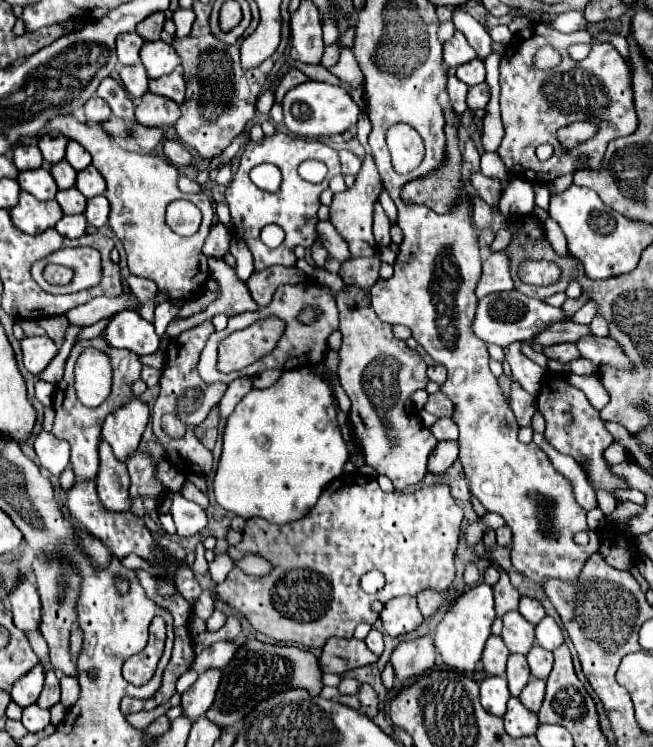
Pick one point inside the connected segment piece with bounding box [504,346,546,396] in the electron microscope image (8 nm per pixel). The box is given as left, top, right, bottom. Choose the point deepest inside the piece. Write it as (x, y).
(530, 375)

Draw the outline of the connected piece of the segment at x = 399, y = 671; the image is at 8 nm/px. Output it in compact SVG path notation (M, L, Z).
M422 636L414 640L400 642L392 652L392 666L398 680L408 680L410 676L420 676L422 672L432 670L434 666L434 642L432 636Z

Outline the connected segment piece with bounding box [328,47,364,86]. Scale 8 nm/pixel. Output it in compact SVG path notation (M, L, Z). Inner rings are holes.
M342 47L337 64L328 69L333 75L346 83L360 83L363 85L364 77L360 67L350 49Z

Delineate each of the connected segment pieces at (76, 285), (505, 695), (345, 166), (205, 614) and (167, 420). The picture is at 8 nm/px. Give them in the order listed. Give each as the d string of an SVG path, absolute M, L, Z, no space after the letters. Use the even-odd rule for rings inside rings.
M64 248L56 250L50 256L38 260L32 264L32 278L36 284L42 284L44 292L50 294L72 294L78 290L86 290L90 286L98 286L102 280L102 264L100 264L100 254L96 248ZM46 264L62 264L74 270L74 278L66 286L52 286L42 278L42 268Z
M486 676L480 682L480 702L484 710L492 712L494 716L504 716L508 698L510 698L510 692L504 676Z
M340 150L340 160L342 160L342 174L358 174L362 160L356 154L348 150Z
M206 588L206 590L203 590L202 594L200 594L198 602L196 602L194 614L196 614L198 618L202 618L202 620L208 620L208 618L212 616L212 612L214 612L214 600L212 598L212 590L210 590L210 588Z
M165 414L162 417L162 428L171 438L182 437L187 426L175 414Z

